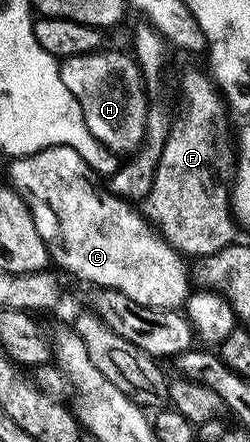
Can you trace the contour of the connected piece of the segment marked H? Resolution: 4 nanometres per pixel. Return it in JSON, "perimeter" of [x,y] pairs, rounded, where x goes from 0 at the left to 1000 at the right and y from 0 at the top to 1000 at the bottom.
{"perimeter":[[[408,111],[344,124],[304,124],[240,136],[252,192],[284,201],[300,229],[316,229],[316,247],[332,256],[332,274],[348,274],[348,292],[364,310],[380,310],[404,330],[428,335],[472,355],[516,355],[580,317],[596,213],[580,206],[580,174],[528,122],[484,115]]]}

